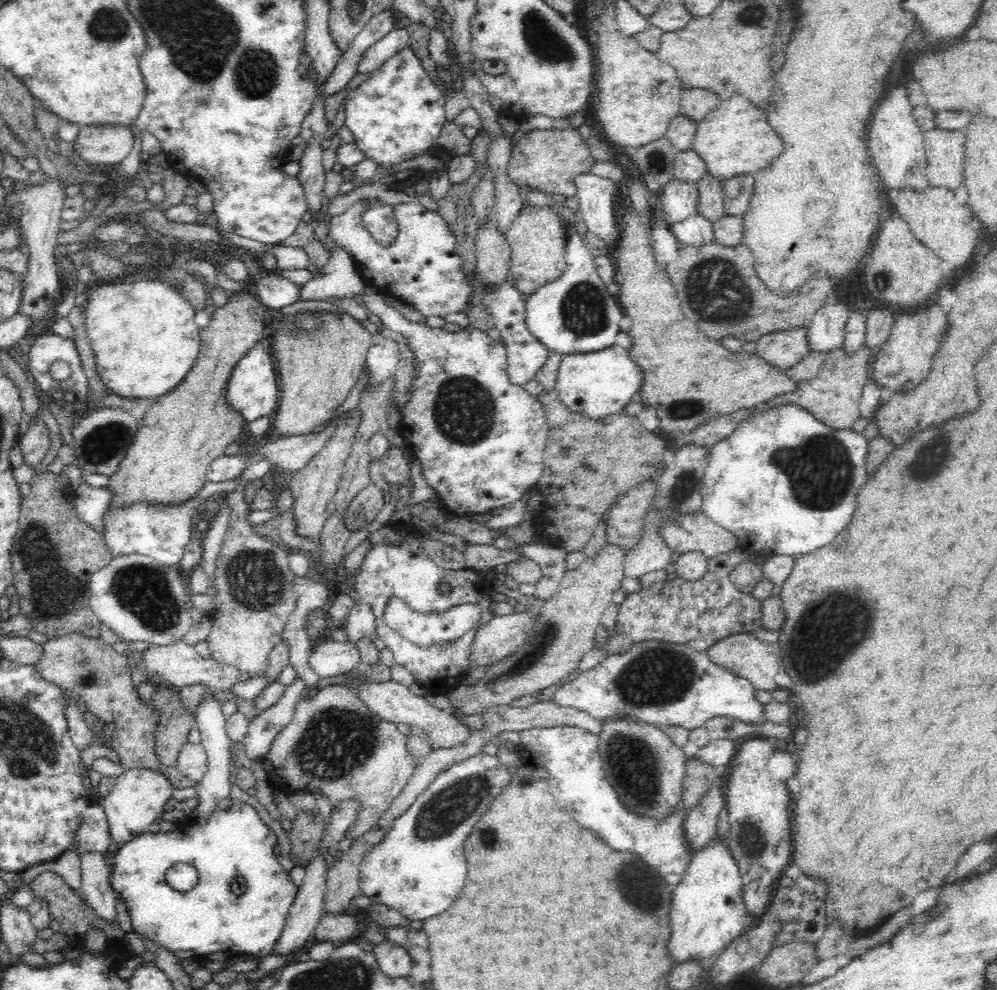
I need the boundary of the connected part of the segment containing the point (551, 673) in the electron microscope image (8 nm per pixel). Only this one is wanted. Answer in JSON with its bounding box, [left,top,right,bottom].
[446,543,626,723]

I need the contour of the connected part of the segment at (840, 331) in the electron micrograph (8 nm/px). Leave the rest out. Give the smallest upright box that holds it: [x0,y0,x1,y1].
[807,300,849,352]

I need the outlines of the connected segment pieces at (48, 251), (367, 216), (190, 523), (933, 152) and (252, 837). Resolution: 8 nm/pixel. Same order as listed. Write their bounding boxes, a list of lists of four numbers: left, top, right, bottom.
[[5,178,67,322],[363,198,398,246],[103,482,238,566],[923,128,966,191],[110,800,299,958]]

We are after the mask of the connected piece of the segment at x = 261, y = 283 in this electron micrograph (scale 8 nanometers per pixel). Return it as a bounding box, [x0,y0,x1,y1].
[251,271,301,310]

